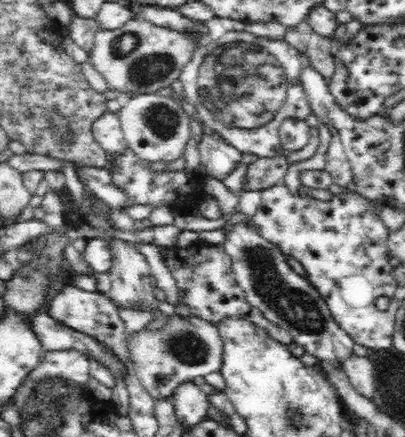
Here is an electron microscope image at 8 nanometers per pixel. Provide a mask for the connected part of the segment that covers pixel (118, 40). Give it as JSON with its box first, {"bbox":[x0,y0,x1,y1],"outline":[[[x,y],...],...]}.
{"bbox":[88,18,204,93],"outline":[[[131,18],[117,29],[99,27],[95,32],[95,47],[88,61],[106,79],[108,87],[121,92],[158,93],[178,79],[186,63],[193,57],[203,37],[204,21],[195,21],[190,27],[153,25],[141,18]]]}

